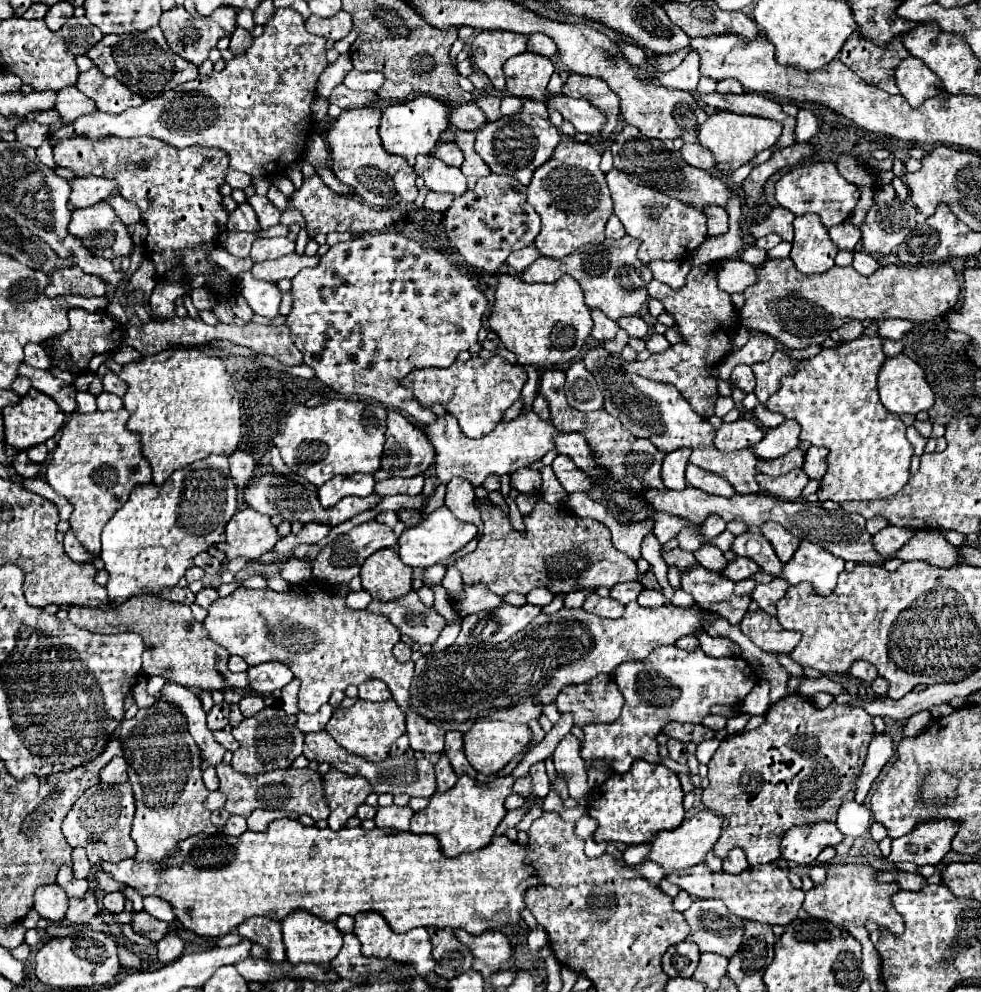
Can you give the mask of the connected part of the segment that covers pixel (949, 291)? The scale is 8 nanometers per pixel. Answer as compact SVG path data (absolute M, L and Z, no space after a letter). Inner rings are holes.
M791 258L783 260L765 260L759 268L759 280L757 284L749 286L745 290L745 306L741 308L743 326L747 330L759 330L771 334L775 340L785 344L791 350L803 350L811 344L823 344L833 330L841 328L849 320L889 320L889 318L903 318L909 322L929 322L939 316L945 316L953 310L953 306L959 300L959 280L951 264L939 264L939 266L905 266L905 264L887 264L881 266L871 276L861 276L853 266L837 268L823 274L805 276L797 272Z

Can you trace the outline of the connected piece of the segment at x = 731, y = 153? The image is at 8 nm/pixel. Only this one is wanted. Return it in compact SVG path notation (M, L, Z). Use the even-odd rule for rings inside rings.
M717 110L699 128L699 142L713 152L715 166L721 172L733 172L739 166L747 164L761 150L771 148L777 142L777 138L781 136L781 130L783 130L783 126L777 120L771 120L771 118L751 116L751 114L735 114L735 112L727 112L727 110Z

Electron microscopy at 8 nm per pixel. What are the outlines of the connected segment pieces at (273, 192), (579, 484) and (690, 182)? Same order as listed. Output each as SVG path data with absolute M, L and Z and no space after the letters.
M271 178L271 188L269 188L269 192L267 192L267 198L279 208L279 210L285 210L285 206L287 206L287 198L285 198L285 194L279 190L279 188L275 188L275 182L273 182L273 178Z
M559 454L553 464L551 464L557 480L561 482L561 486L567 490L567 492L587 492L591 488L591 480L587 478L587 474L583 474L569 456L565 454Z
M625 126L615 136L615 142L611 144L611 154L613 154L615 168L625 172L639 186L647 186L657 192L669 194L695 208L705 208L707 204L717 204L717 206L727 204L729 188L725 186L725 182L721 182L719 178L711 176L705 170L689 166L677 150L667 150L661 140L651 140L641 136L641 132L633 126Z

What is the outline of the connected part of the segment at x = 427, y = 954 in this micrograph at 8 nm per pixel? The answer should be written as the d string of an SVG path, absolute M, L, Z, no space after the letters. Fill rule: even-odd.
M359 912L355 916L355 936L361 942L361 954L365 956L377 956L377 958L393 958L399 962L411 964L419 976L425 976L427 972L433 970L433 960L431 960L431 940L425 928L415 928L405 934L397 934L389 928L387 920L381 918L377 912Z

